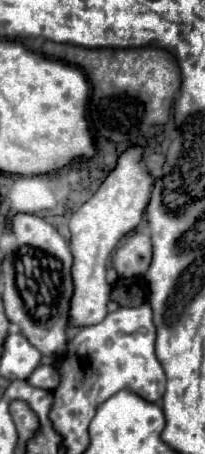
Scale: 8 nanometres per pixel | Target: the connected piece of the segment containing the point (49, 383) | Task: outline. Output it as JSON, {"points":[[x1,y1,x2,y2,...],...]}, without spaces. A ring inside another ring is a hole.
{"points":[[39,366,27,380,31,386,43,388,43,390,55,390,59,386,59,372,55,366]]}

